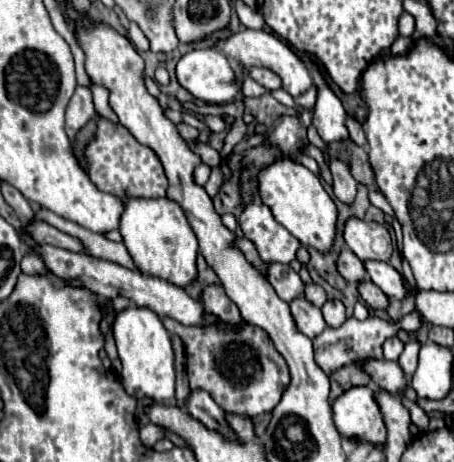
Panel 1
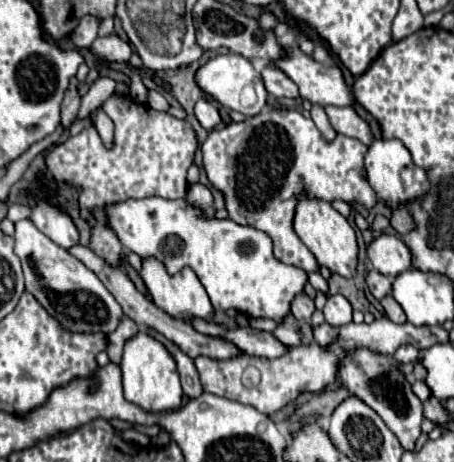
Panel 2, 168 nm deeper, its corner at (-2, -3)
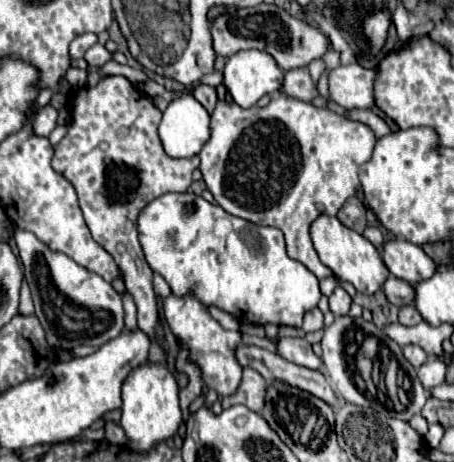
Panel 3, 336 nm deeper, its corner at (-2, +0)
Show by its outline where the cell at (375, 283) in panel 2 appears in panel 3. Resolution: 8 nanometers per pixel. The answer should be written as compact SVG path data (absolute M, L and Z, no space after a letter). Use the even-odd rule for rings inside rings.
M391 276L385 286L383 286L383 292L387 296L387 300L395 306L407 306L407 304L413 304L415 300L415 286L405 282L405 280L399 280L395 276Z

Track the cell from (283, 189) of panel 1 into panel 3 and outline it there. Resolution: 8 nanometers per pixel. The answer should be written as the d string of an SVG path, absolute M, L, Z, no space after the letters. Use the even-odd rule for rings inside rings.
M321 214L311 224L311 238L313 238L313 246L315 246L321 262L325 266L329 266L339 280L351 282L357 288L357 292L361 292L361 294L371 296L371 294L379 292L383 288L385 280L391 276L391 272L387 270L385 262L381 260L377 248L365 236L361 236L355 230L343 226L337 218Z

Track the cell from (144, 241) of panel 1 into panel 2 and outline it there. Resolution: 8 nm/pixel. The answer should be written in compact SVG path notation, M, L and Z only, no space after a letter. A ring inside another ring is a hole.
M147 257L141 263L141 271L139 271L143 283L147 285L149 295L153 297L153 303L163 309L165 313L169 313L175 319L191 319L191 317L203 317L203 319L211 319L213 313L213 305L209 301L209 295L205 291L205 287L199 283L199 277L195 275L195 271L191 271L191 267L183 267L183 271L171 275L165 269L165 263L161 263L155 257Z

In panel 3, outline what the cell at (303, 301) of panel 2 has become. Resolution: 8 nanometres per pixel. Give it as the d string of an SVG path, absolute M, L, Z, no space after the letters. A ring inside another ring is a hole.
M313 308L311 312L305 314L305 322L303 322L303 332L315 332L315 330L321 330L325 328L323 324L323 314L319 308Z

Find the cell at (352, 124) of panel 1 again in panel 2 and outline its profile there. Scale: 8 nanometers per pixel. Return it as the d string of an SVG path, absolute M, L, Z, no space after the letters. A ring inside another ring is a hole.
M375 139L367 149L365 169L367 169L369 185L375 189L379 201L385 201L389 207L397 207L399 203L405 205L407 201L421 197L429 189L427 173L413 165L409 151L397 139L391 139L391 141Z

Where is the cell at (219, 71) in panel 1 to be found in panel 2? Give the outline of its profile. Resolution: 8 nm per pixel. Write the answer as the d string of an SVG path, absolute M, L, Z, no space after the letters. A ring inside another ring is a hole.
M227 53L227 55L211 57L207 63L203 63L197 69L195 83L197 83L197 87L205 95L209 95L211 99L219 101L223 107L239 111L239 113L243 113L247 117L259 115L261 109L267 103L267 91L265 91L261 75L253 69L249 59L245 59L243 55L237 55L237 53Z

